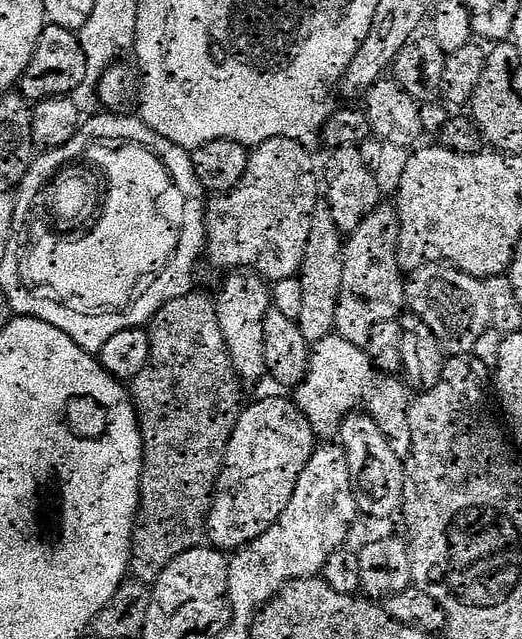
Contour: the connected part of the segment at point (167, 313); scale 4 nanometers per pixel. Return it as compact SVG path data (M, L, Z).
M192 290L177 298L169 298L165 306L151 315L145 331L149 342L147 361L129 381L135 417L139 420L139 433L143 439L143 473L139 475L139 511L131 532L129 572L136 580L154 582L177 554L204 543L211 493L215 490L215 479L223 469L229 434L241 411L241 381L235 375L225 338L221 338L221 326L217 322L212 297Z

